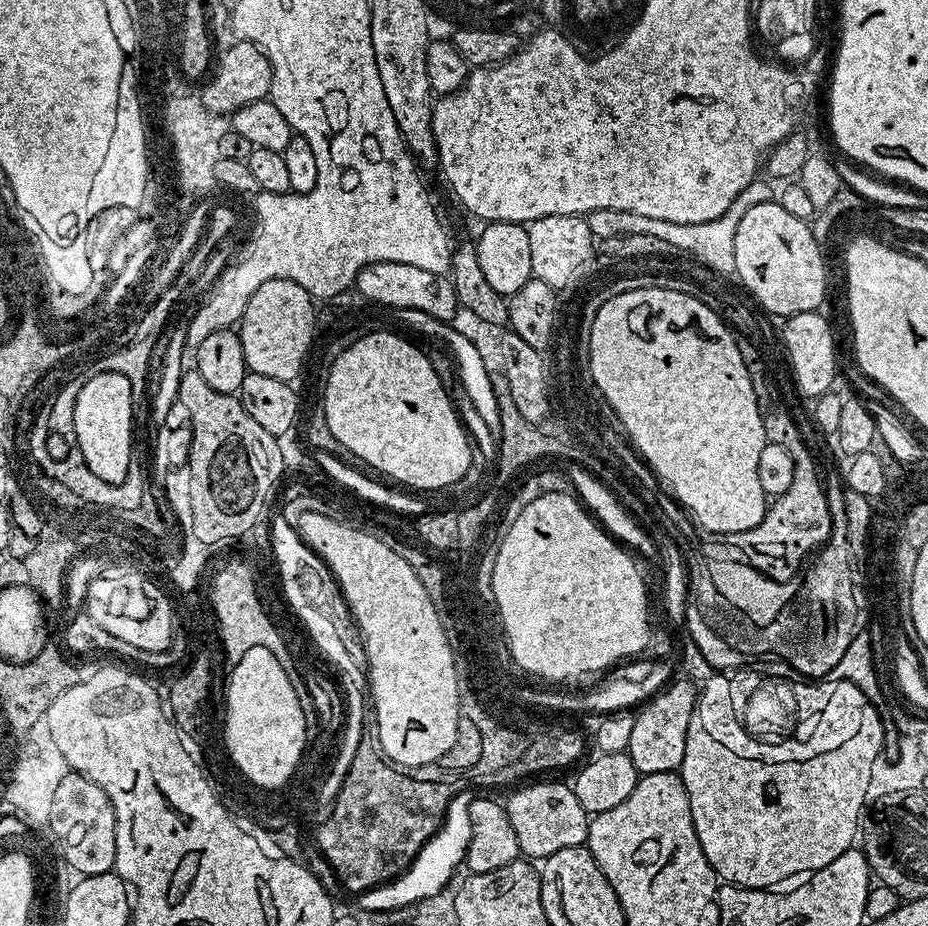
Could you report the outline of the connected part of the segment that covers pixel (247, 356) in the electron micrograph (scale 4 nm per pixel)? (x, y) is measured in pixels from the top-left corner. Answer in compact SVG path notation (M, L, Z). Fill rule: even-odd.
M289 280L262 282L262 286L254 290L254 298L246 302L246 310L238 321L238 335L247 371L289 382L295 381L295 376L304 364L304 355L312 344L312 334L313 297L305 288Z

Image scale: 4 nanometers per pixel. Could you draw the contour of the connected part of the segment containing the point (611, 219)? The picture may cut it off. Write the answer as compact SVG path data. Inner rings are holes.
M767 179L752 180L746 189L738 194L738 198L731 203L730 210L708 223L674 223L663 222L661 219L646 218L640 214L620 210L596 210L587 213L586 219L591 234L595 239L606 242L612 237L648 236L659 238L670 246L675 246L683 252L690 253L697 261L707 265L717 275L733 275L736 271L734 262L734 236L737 234L738 224L746 216L747 210L754 206L771 203L774 199L774 190Z

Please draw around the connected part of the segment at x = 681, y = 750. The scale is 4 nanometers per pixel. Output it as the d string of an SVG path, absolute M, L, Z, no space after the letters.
M688 678L678 679L673 679L667 686L659 689L639 709L641 712L635 713L636 721L634 730L630 733L627 754L640 776L679 772L684 761L686 734L690 730L690 718L696 709L698 688Z

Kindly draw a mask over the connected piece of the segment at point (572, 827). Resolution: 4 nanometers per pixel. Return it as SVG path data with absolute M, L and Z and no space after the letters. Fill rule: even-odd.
M532 784L529 788L520 788L506 800L506 807L521 853L533 861L543 861L558 854L558 850L579 848L588 839L590 814L569 785L567 788L564 784Z

